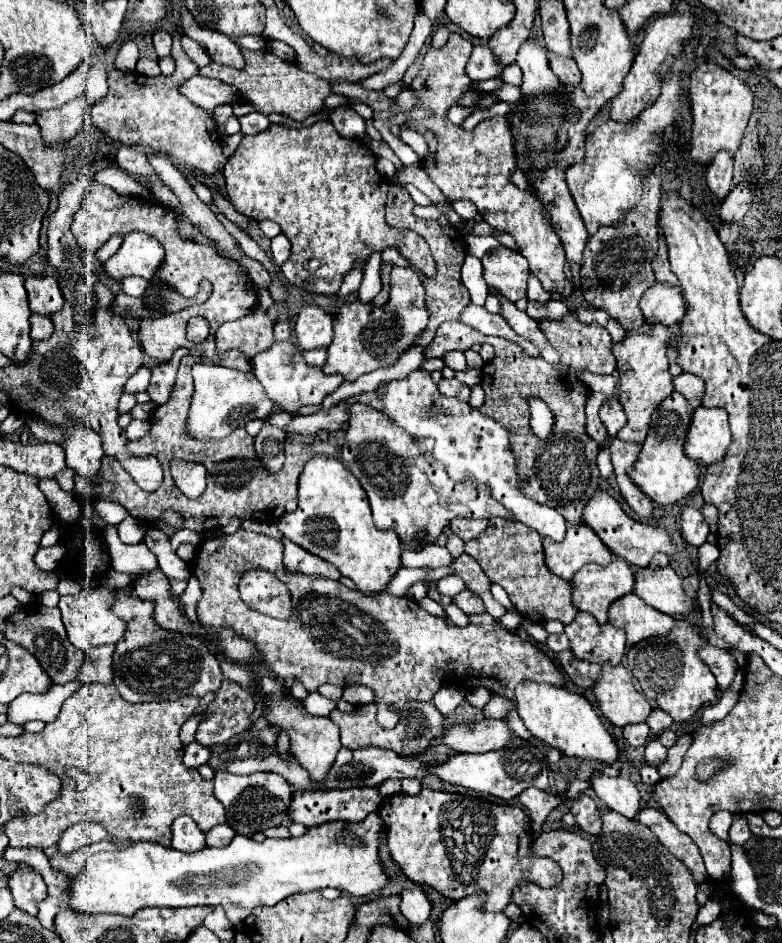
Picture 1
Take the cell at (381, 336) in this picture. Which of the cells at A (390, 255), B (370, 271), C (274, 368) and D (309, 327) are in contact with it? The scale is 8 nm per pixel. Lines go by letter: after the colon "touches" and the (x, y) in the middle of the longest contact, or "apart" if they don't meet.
A: touches (400, 266)
B: touches (362, 301)
C: touches (332, 373)
D: touches (333, 331)

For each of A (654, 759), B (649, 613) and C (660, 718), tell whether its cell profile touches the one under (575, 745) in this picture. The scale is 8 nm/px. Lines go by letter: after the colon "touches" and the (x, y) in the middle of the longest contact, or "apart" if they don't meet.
A: apart
B: apart
C: apart

